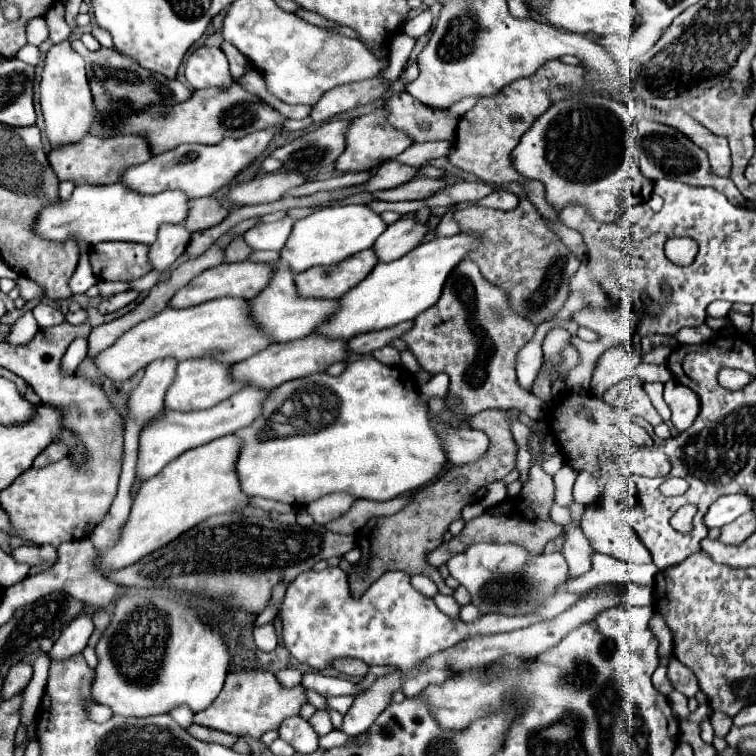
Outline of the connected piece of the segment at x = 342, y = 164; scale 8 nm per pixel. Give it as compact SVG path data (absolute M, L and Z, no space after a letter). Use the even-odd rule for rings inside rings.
M379 106L371 114L359 116L359 118L355 118L351 122L351 126L347 130L347 148L339 156L335 168L339 172L361 172L361 170L369 170L369 168L377 166L385 158L395 158L397 154L401 154L403 150L407 150L411 144L413 144L413 138L407 136L405 132L393 128L387 122L387 108L385 106ZM363 164L371 164L371 166L363 166Z

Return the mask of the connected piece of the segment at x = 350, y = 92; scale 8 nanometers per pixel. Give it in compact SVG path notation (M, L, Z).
M379 76L371 78L371 80L361 80L361 82L353 82L353 84L345 84L345 86L337 86L333 90L329 90L311 110L311 118L315 124L325 122L327 118L353 110L357 106L363 106L367 102L375 102L385 90L389 88L389 84L379 82Z

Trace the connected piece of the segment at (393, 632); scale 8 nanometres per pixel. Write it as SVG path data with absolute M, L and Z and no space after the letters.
M327 566L321 572L307 570L299 574L283 600L279 618L283 624L283 644L297 662L315 670L325 670L339 656L363 660L367 666L399 666L403 672L413 672L431 654L441 652L471 636L511 632L531 626L539 620L549 620L575 604L579 594L555 594L535 614L503 616L485 614L467 624L445 616L433 602L411 586L411 576L393 570L375 580L365 594L353 596L347 574L339 566Z

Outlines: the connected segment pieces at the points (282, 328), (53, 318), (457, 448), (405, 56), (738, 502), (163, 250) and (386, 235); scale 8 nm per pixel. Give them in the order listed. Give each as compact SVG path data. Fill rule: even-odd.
M271 264L273 268L275 268L275 274L273 274L273 278L271 278L271 284L259 294L259 296L255 296L253 300L251 300L251 316L255 318L255 322L259 324L259 326L263 326L269 334L271 334L271 338L275 340L275 342L291 342L291 340L299 340L299 338L303 338L303 336L309 336L315 328L319 328L321 324L325 324L335 312L337 312L337 306L339 306L339 302L337 300L319 300L319 298L303 298L303 296L299 296L297 294L297 288L295 288L295 280L293 280L293 274L287 270L287 268L277 268L275 264Z
M37 304L33 308L33 314L35 314L35 318L37 318L37 322L39 322L41 328L49 328L49 326L65 322L65 316L57 308L51 308L47 304Z
M439 428L443 438L443 448L451 464L471 464L485 456L489 448L489 438L481 430L467 430L467 428Z
M403 32L396 33L389 44L389 66L382 77L389 82L396 81L402 71L406 68L412 50L415 46L415 39Z
M739 492L739 494L723 496L705 514L705 524L709 528L721 528L721 526L733 522L735 518L739 518L741 514L753 510L753 506L755 506L755 500L751 500L751 496L747 496L747 494Z
M165 224L159 230L157 242L149 250L149 264L153 270L167 270L183 252L191 232L181 224Z
M401 218L395 224L389 224L389 228L375 242L373 250L377 252L379 262L393 262L419 246L427 232L429 228L425 222L415 218Z

